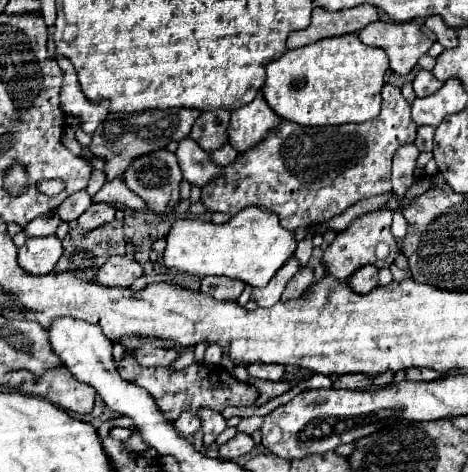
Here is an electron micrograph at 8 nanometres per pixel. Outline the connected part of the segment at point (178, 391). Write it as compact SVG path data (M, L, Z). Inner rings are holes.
M128 348L124 352L122 362L118 364L120 374L128 374L128 382L134 382L136 386L148 390L152 394L158 410L162 414L168 414L176 410L180 412L198 412L200 408L210 408L216 412L222 412L228 406L252 406L258 398L258 390L246 382L238 382L224 366L214 364L192 364L184 370L170 370L170 368L144 368L134 358L134 348Z

